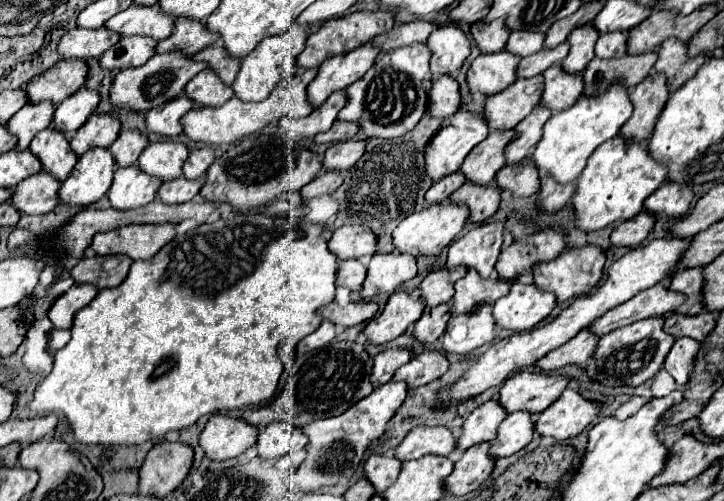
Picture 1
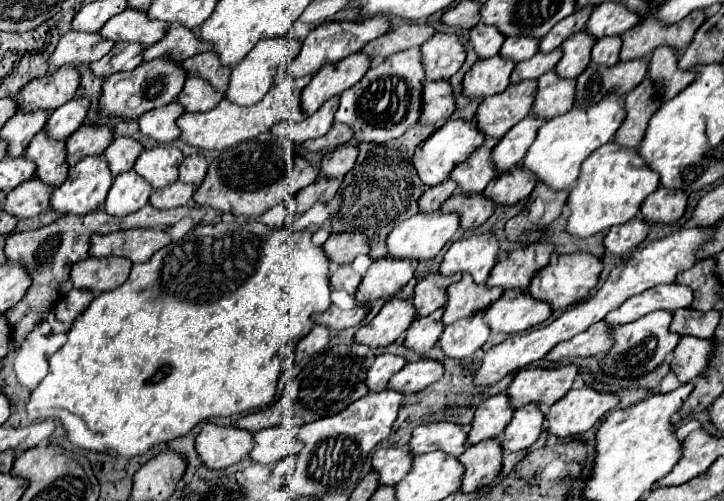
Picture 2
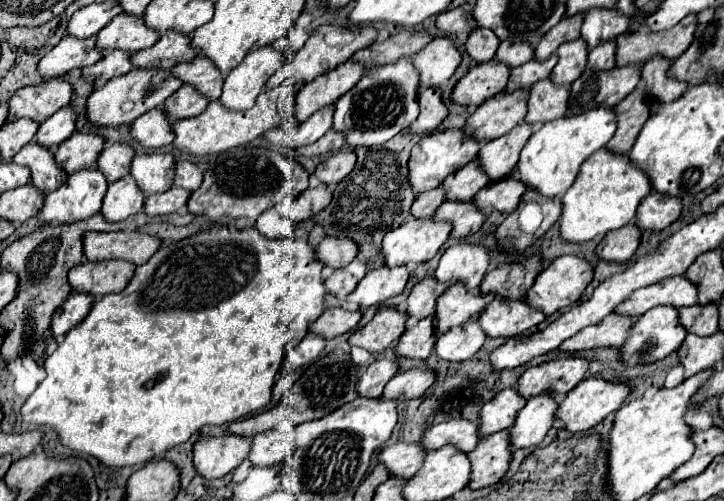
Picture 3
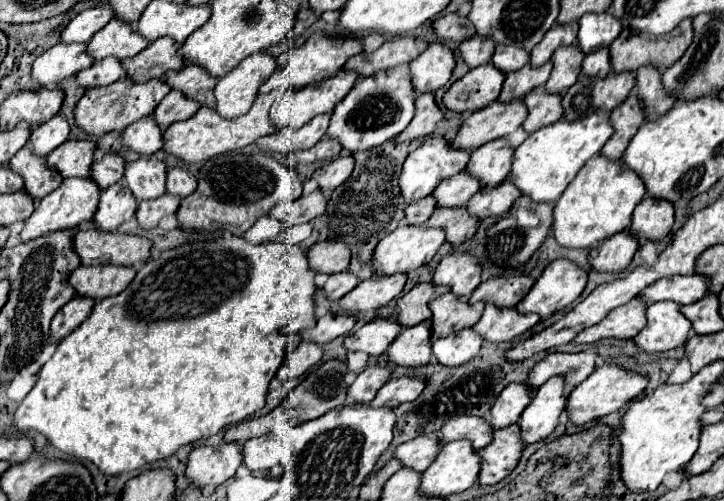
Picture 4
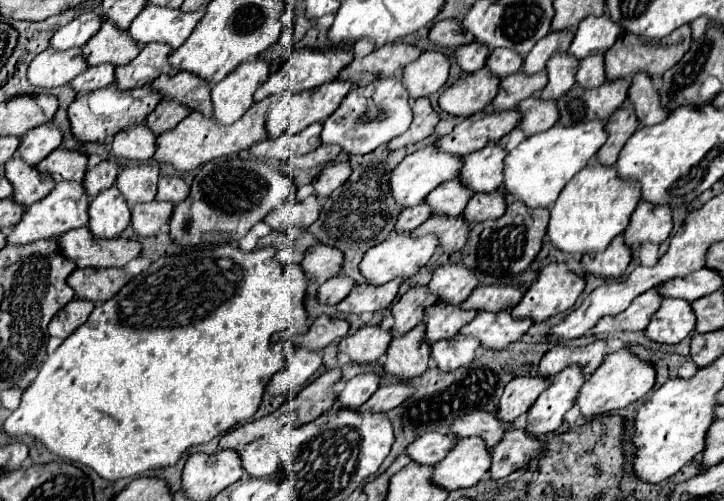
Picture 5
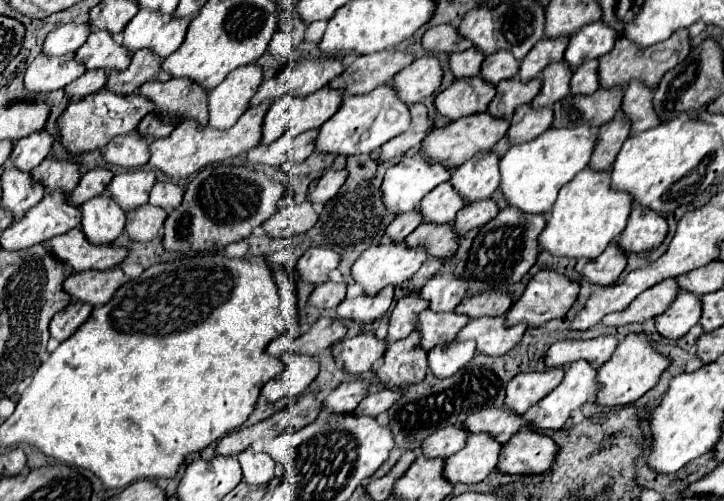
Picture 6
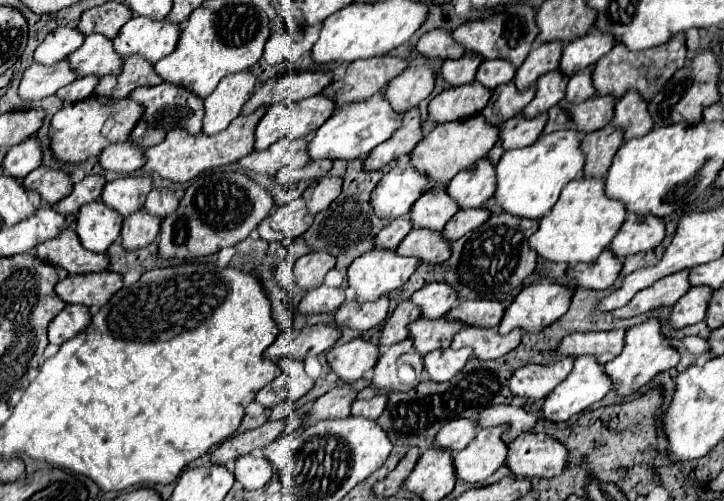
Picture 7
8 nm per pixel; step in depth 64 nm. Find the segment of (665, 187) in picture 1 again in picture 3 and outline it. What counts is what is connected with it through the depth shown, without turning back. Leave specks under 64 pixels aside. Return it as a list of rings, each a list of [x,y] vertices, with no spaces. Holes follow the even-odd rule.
[[[652,192],[648,194],[636,212],[636,224],[642,230],[664,230],[682,214],[682,200],[676,196]]]

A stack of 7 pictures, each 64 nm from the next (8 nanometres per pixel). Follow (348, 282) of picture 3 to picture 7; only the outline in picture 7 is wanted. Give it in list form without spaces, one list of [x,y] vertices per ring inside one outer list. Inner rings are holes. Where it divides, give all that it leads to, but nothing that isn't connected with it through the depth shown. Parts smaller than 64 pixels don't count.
[[[322,284],[322,286],[306,292],[298,310],[302,314],[334,312],[342,302],[344,302],[344,288],[330,288],[330,286]]]

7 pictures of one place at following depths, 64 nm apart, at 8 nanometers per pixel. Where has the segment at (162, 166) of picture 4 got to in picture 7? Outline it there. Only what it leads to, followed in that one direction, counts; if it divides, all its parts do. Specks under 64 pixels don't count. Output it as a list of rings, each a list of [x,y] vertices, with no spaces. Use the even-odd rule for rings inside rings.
[[[128,174],[106,184],[106,192],[102,192],[102,202],[110,204],[110,208],[120,212],[122,216],[130,216],[144,206],[144,200],[150,190],[150,174]]]

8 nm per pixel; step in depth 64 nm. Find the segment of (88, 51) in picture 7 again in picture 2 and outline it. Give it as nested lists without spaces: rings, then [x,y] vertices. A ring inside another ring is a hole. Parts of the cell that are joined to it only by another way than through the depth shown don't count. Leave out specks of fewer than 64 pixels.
[[[126,8],[118,16],[112,16],[102,26],[100,32],[104,34],[104,38],[114,40],[114,42],[130,42],[132,40],[132,42],[142,42],[142,44],[150,46],[164,38],[166,28],[168,28],[168,24],[164,24],[160,20],[152,20],[148,16],[148,12]]]

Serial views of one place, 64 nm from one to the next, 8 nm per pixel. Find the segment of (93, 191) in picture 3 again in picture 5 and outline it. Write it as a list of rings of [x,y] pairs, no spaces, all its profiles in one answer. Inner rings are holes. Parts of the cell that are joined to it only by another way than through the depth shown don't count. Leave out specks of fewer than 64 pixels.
[[[74,180],[58,182],[52,194],[38,200],[26,210],[22,220],[14,226],[14,232],[8,234],[8,244],[30,244],[42,238],[54,238],[66,234],[68,230],[74,228],[82,228],[88,224],[88,204],[90,204],[90,196],[86,194],[82,182],[74,182]]]

